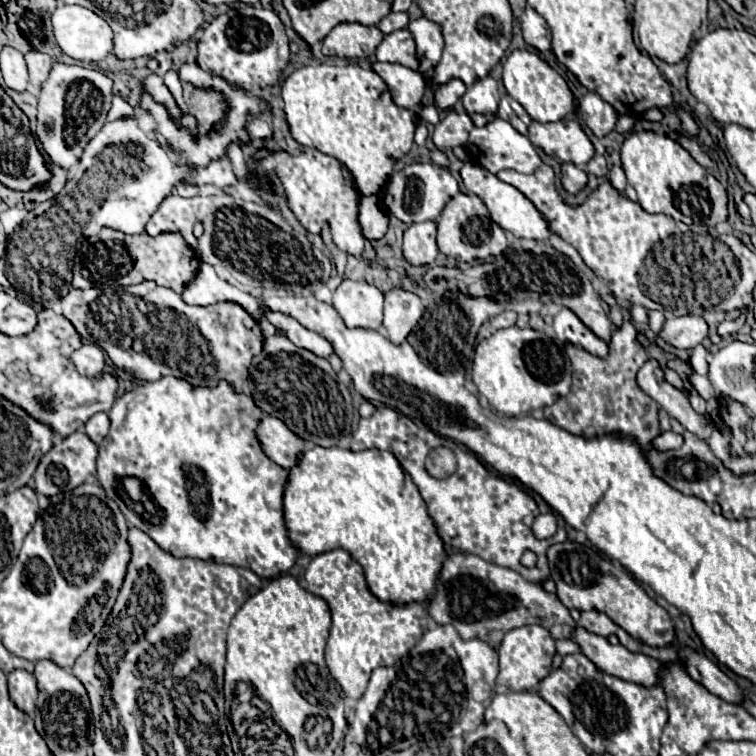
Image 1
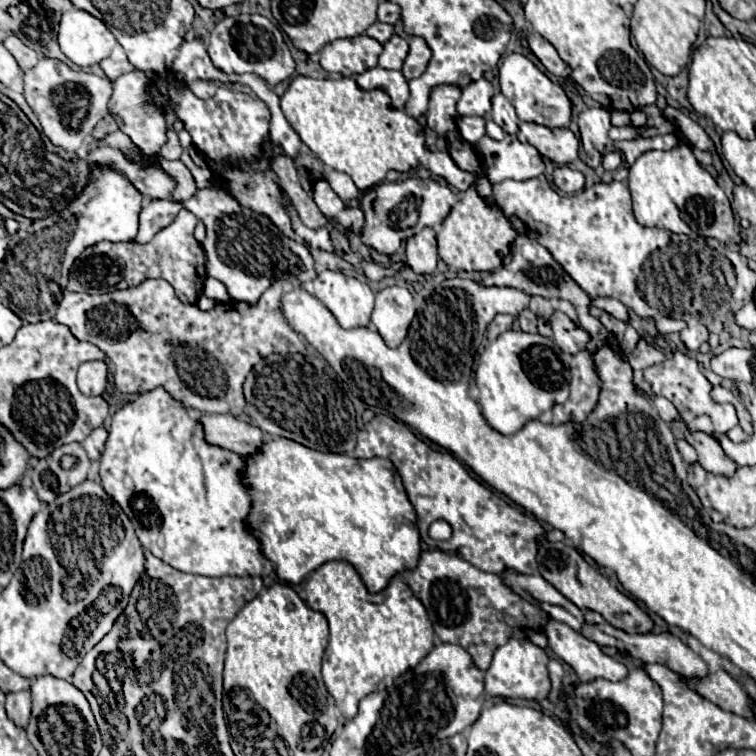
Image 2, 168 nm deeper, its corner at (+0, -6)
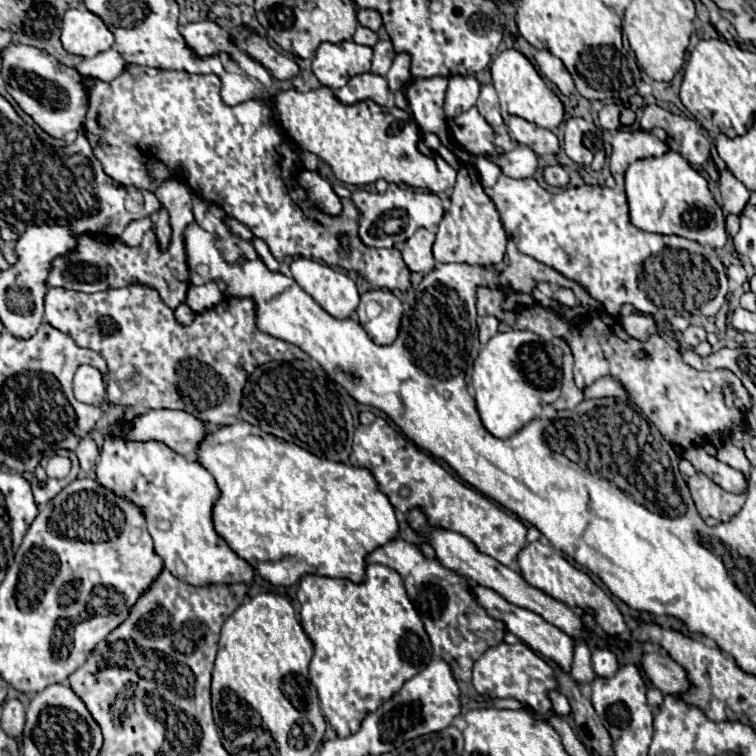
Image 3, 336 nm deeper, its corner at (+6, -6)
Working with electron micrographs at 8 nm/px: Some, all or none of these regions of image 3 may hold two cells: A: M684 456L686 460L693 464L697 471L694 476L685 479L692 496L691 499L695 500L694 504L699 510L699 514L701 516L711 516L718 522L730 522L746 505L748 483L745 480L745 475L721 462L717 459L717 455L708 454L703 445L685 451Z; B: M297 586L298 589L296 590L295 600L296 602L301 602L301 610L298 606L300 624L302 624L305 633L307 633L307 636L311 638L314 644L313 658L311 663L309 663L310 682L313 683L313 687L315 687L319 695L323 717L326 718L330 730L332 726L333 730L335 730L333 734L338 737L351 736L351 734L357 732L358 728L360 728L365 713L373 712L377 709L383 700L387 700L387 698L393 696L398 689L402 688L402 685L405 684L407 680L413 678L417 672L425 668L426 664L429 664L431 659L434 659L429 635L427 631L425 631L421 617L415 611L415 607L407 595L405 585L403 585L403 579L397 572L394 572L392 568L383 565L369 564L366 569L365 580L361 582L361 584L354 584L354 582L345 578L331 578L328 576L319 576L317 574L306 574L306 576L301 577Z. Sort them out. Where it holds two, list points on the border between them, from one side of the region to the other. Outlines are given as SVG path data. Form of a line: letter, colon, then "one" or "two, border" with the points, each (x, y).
A: two, border (697, 472), (704, 473), (728, 491), (735, 493), (745, 491)
B: one

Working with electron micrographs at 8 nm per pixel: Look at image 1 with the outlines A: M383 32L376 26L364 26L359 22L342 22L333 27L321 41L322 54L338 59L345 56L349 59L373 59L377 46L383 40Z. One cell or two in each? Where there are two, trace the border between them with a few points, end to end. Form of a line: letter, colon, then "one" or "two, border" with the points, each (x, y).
A: one

